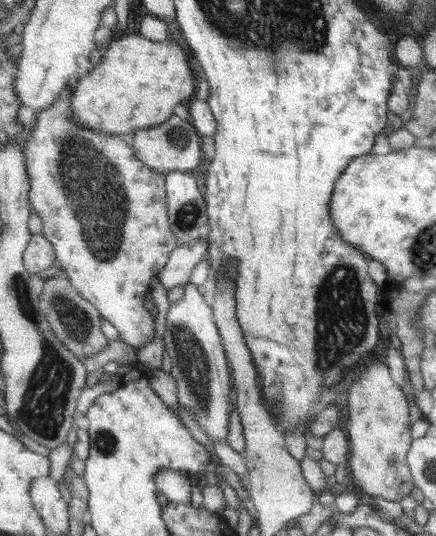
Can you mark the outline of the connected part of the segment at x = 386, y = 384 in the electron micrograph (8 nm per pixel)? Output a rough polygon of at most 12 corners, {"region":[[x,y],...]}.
{"region":[[382,360],[348,393],[350,480],[400,502],[409,402]]}

